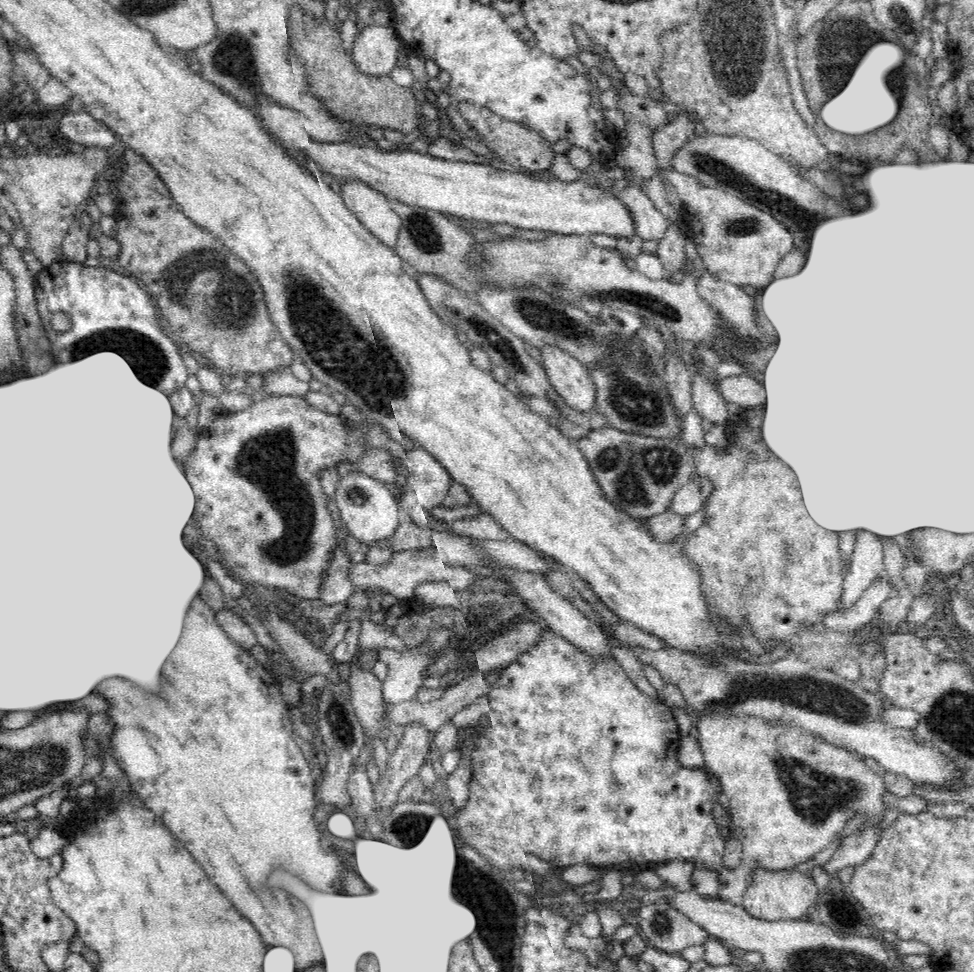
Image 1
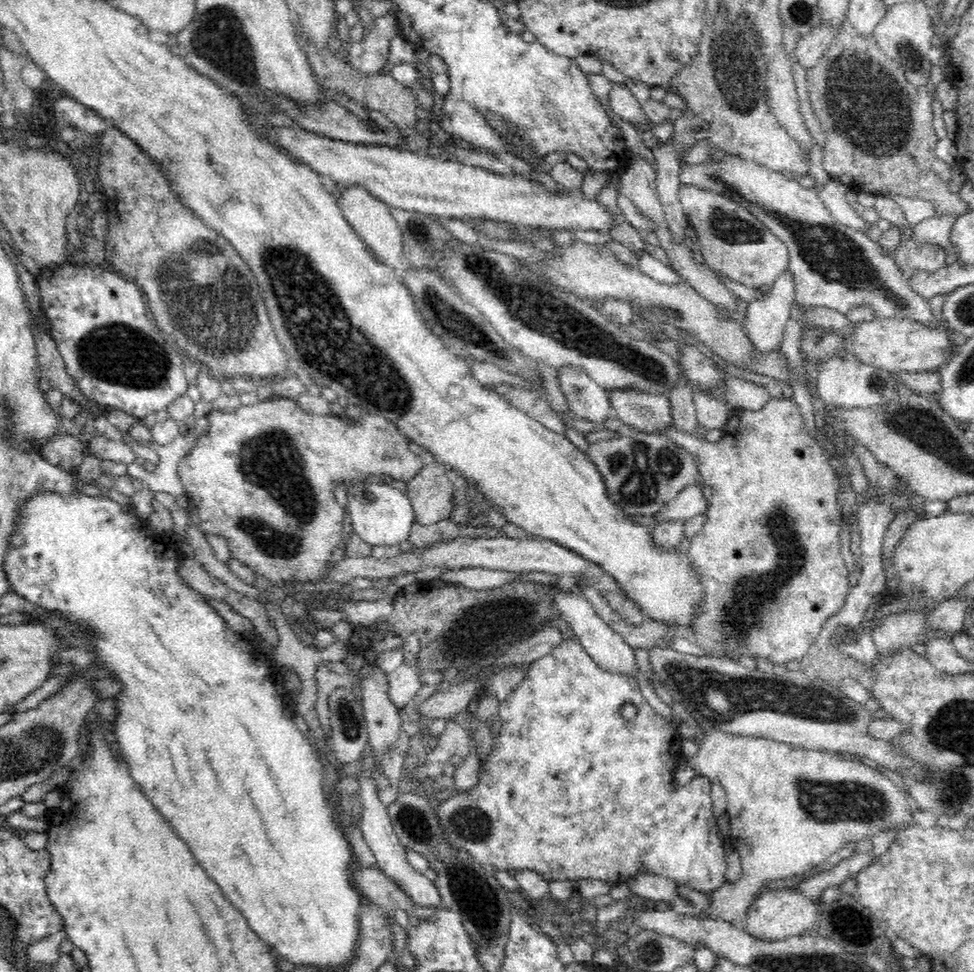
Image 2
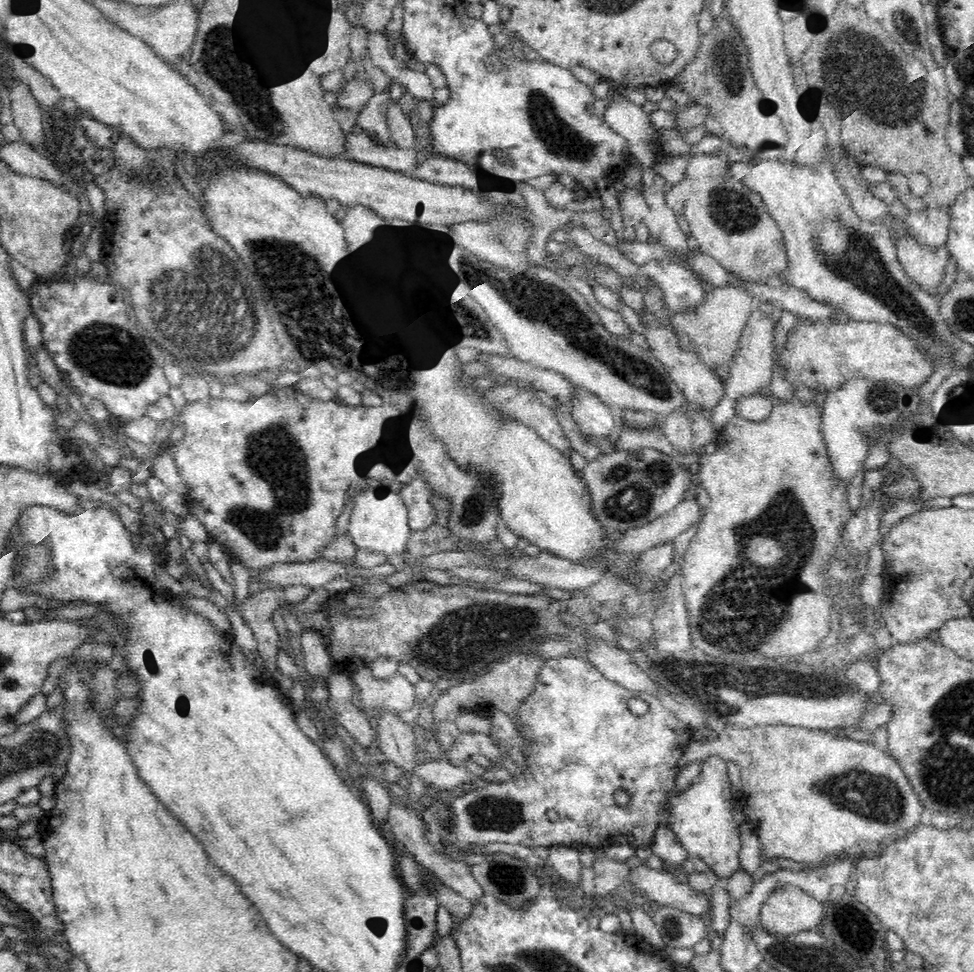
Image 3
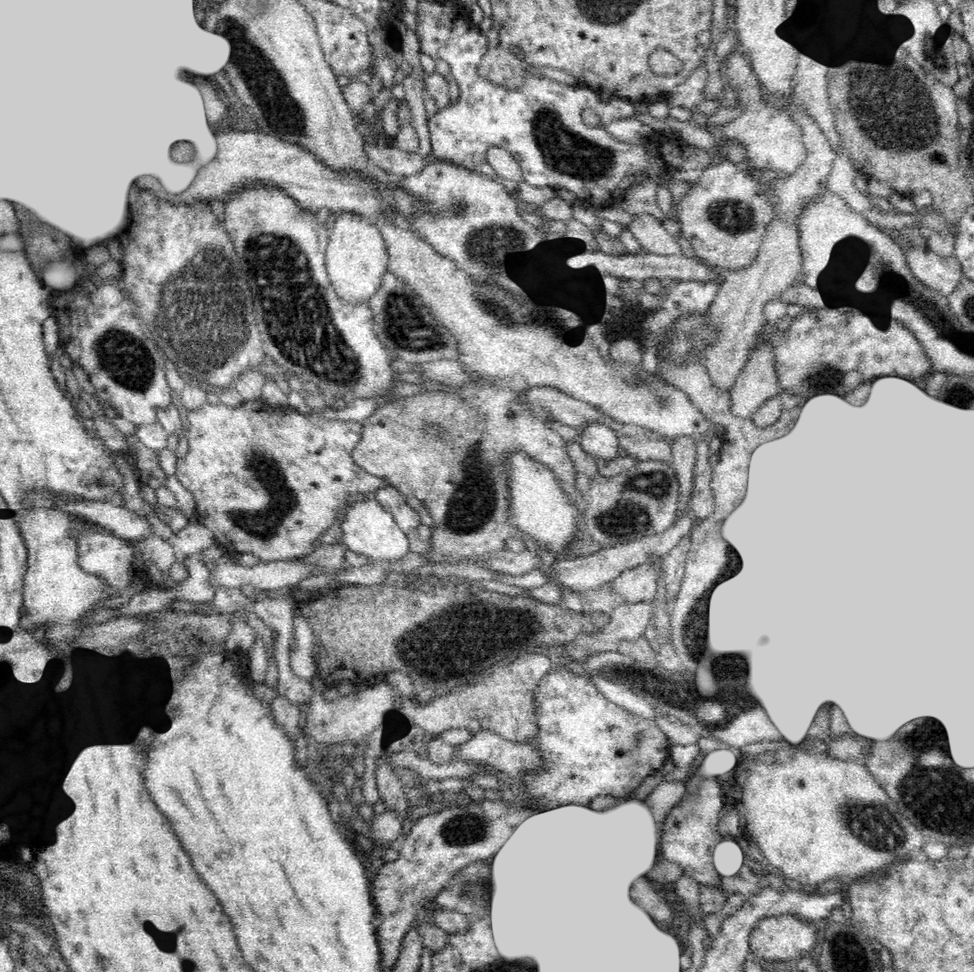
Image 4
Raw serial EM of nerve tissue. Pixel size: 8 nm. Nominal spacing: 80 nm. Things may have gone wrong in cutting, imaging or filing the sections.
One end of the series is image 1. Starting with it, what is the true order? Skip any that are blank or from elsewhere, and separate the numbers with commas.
1, 2, 3, 4

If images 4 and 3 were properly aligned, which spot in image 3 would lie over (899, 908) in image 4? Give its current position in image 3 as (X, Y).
(902, 887)

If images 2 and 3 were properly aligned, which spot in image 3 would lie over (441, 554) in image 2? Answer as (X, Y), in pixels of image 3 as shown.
(431, 557)

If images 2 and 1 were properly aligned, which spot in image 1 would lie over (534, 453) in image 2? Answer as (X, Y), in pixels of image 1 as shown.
(524, 450)

